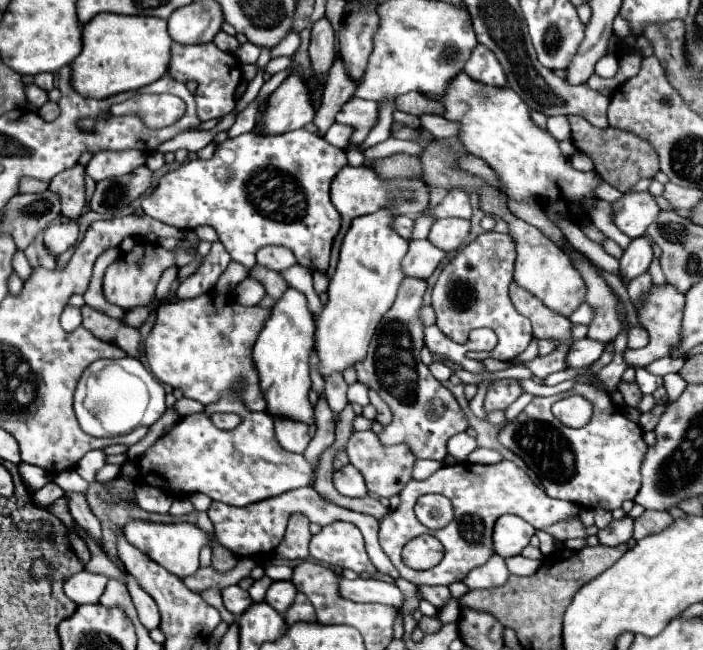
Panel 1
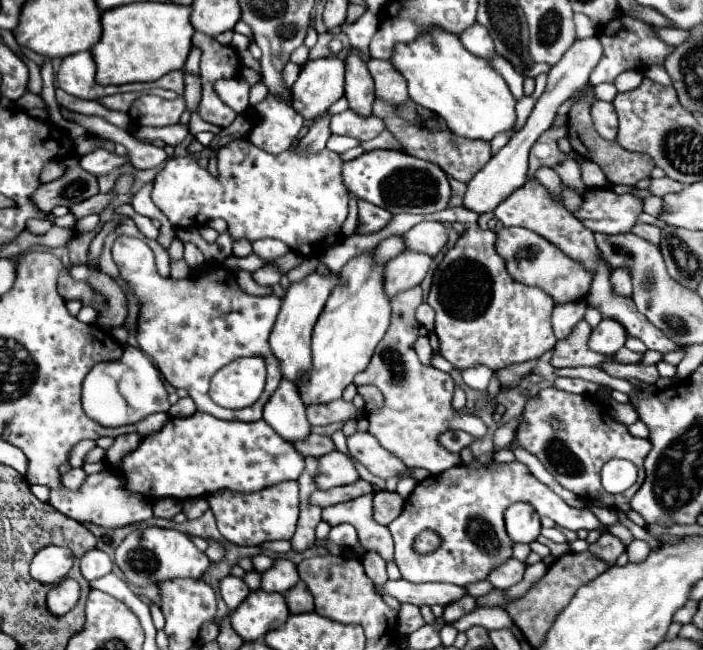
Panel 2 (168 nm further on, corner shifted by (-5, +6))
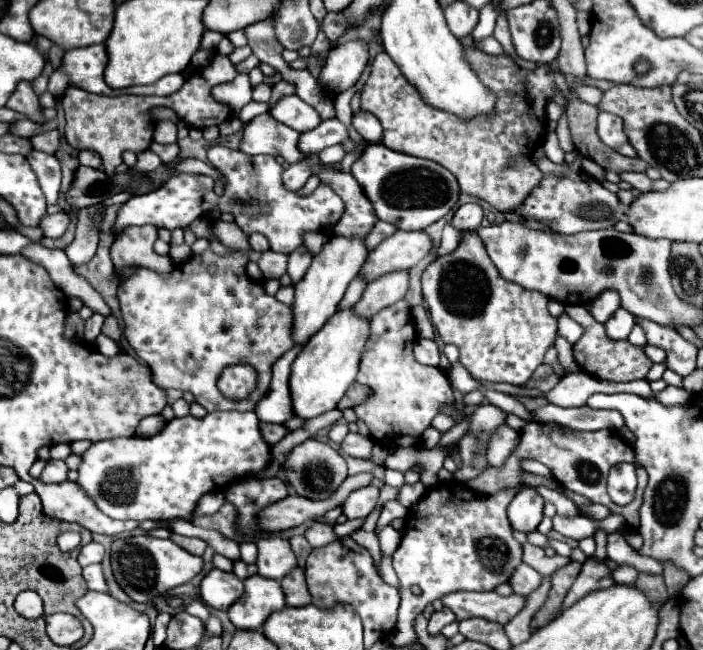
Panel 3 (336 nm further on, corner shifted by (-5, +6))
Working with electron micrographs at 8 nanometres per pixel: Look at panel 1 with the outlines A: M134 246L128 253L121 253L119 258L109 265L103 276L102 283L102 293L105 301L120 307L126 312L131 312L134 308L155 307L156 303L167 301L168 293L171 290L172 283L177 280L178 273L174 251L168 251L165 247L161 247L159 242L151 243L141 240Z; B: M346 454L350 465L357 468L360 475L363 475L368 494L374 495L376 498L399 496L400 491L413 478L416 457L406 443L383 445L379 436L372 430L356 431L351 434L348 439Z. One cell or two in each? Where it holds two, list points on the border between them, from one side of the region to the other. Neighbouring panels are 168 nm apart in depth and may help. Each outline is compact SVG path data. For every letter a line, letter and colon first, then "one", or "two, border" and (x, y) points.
A: two, border (175, 265), (169, 266), (158, 278), (157, 284), (154, 287), (154, 295), (157, 302)
B: one

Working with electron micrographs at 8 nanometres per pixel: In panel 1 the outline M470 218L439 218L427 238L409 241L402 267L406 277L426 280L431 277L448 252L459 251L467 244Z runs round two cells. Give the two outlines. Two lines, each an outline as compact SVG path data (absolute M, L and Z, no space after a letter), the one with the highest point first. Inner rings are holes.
M460 217L439 218L431 226L426 239L443 251L458 252L467 244L471 231L469 219Z
M426 238L409 241L402 267L406 277L426 280L431 277L448 252L439 249Z

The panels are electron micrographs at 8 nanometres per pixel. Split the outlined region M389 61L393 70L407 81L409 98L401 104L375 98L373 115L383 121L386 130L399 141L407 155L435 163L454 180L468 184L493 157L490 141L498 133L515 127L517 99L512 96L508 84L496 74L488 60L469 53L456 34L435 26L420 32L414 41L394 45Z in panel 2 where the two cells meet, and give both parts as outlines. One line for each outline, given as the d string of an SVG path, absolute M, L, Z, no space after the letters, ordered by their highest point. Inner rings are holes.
M431 26L425 32L420 32L414 41L394 45L389 61L393 70L400 73L401 77L407 81L409 98L412 98L417 105L444 118L448 128L455 135L467 139L492 141L498 133L507 132L515 127L517 99L512 96L508 84L502 76L496 74L495 69L488 64L488 60L469 53L468 49L461 45L456 34Z
M375 98L373 115L383 121L386 130L402 145L403 152L417 157L417 159L439 165L444 173L453 177L454 180L462 181L462 183L468 184L493 157L490 141L467 139L455 135L448 128L444 118L417 105L412 98L408 98L405 103L401 104L393 104L382 98Z

